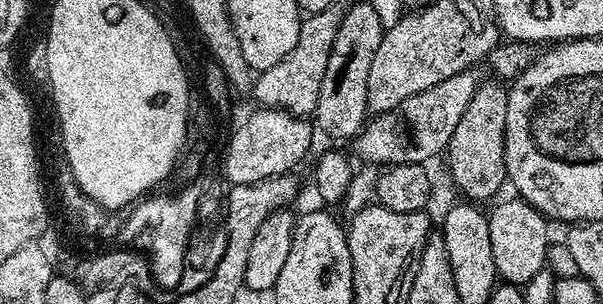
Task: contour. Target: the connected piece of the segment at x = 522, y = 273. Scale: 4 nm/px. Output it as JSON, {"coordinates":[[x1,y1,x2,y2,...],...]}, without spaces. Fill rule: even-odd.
{"coordinates":[[520,196,512,197,506,202,498,201,498,206,488,211,491,256,495,256,497,277,502,283,524,287,531,280,531,276,535,276,535,272,546,269,551,245,550,223,530,202]]}

